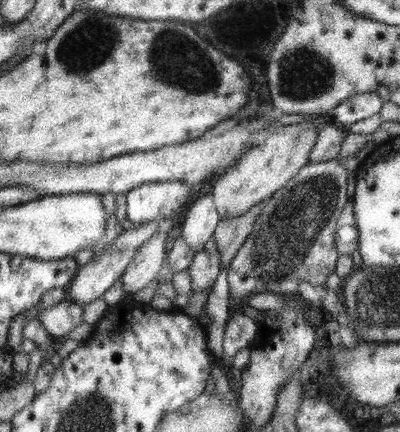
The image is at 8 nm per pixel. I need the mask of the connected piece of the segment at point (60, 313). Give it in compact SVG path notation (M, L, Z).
M64 300L50 308L43 308L36 319L42 322L48 335L57 338L66 337L70 330L82 324L82 314L84 314L84 307L81 304Z

